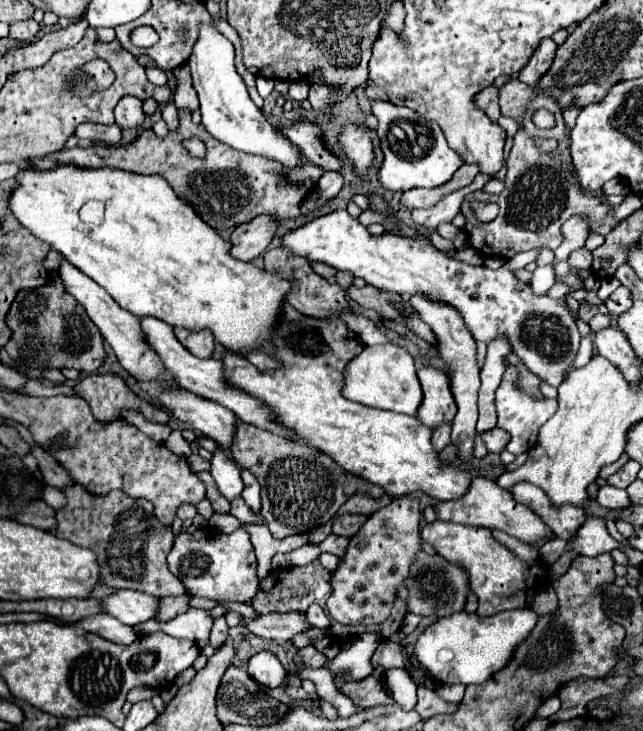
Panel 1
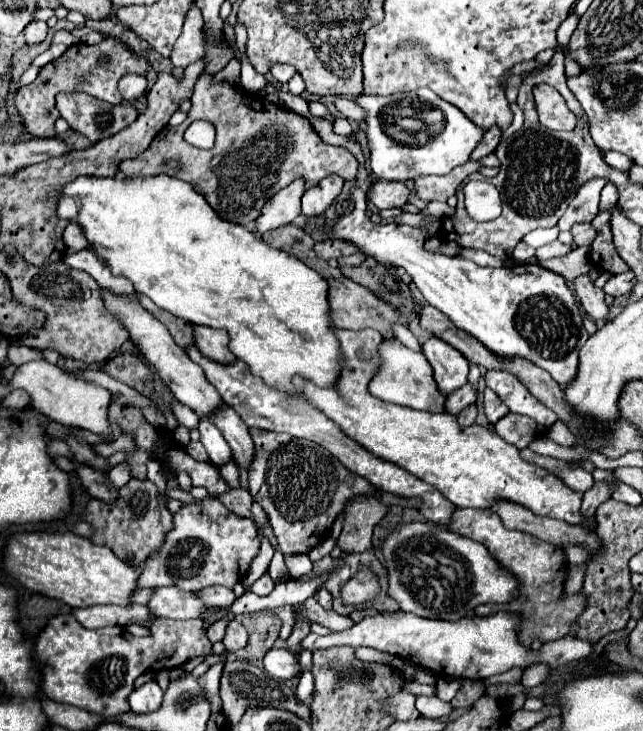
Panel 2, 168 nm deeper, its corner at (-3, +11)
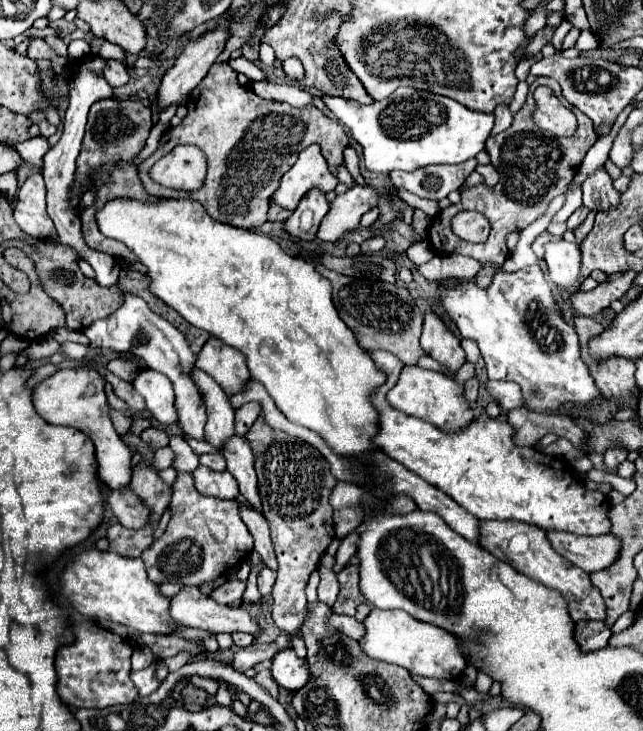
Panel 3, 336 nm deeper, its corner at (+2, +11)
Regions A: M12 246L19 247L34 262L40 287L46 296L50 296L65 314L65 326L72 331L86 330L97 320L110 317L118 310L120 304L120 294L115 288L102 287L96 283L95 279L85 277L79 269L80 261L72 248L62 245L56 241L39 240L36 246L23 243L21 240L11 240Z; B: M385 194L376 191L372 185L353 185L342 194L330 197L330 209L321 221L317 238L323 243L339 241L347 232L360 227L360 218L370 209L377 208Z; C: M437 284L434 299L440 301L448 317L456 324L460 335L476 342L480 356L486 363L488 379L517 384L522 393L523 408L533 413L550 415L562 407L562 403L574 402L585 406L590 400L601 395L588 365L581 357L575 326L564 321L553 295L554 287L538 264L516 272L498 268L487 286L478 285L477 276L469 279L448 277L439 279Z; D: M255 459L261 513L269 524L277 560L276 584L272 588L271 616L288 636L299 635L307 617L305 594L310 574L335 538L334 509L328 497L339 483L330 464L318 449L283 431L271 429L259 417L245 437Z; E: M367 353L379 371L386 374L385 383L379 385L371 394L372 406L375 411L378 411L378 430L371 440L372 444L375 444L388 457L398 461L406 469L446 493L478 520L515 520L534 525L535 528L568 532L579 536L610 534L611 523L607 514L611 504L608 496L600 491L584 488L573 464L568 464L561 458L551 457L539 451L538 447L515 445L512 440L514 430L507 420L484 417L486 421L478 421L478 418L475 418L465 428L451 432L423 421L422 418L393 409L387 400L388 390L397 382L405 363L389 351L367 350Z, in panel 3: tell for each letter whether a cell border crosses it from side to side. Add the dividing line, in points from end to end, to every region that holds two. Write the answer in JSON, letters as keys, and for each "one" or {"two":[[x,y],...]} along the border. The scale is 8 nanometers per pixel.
{"A":"one","B":"one","C":"one","D":"one","E":"one"}

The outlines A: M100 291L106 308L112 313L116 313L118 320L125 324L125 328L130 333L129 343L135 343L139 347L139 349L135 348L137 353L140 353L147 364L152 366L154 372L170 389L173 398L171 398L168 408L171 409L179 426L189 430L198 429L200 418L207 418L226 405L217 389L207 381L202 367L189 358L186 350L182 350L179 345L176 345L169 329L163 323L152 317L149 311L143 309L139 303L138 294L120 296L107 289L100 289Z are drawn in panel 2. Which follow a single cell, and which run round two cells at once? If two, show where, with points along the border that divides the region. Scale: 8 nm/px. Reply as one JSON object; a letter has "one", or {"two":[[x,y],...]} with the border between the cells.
{"A":{"two":[[173,396],[183,404],[186,404],[199,418]]}}

